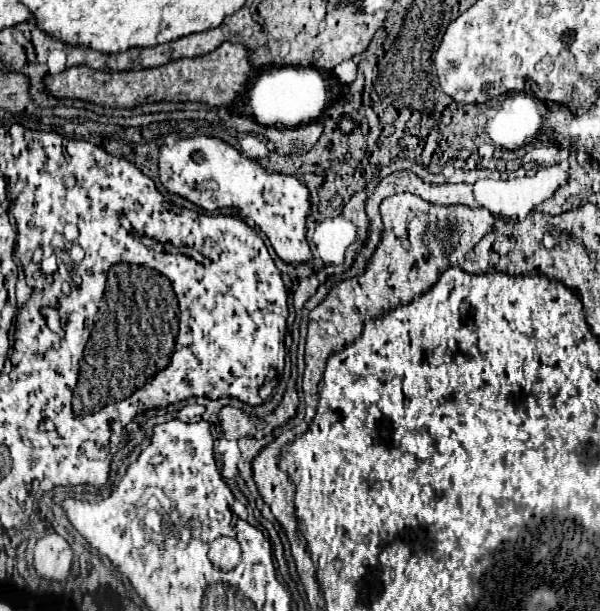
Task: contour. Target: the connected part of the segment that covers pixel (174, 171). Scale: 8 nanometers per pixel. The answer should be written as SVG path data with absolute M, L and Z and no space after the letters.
M195 136L179 140L175 146L159 150L161 184L195 206L213 212L217 208L239 208L271 242L277 256L285 262L307 262L311 250L305 240L305 220L309 216L309 190L295 176L267 174L255 160L239 154L219 138Z

